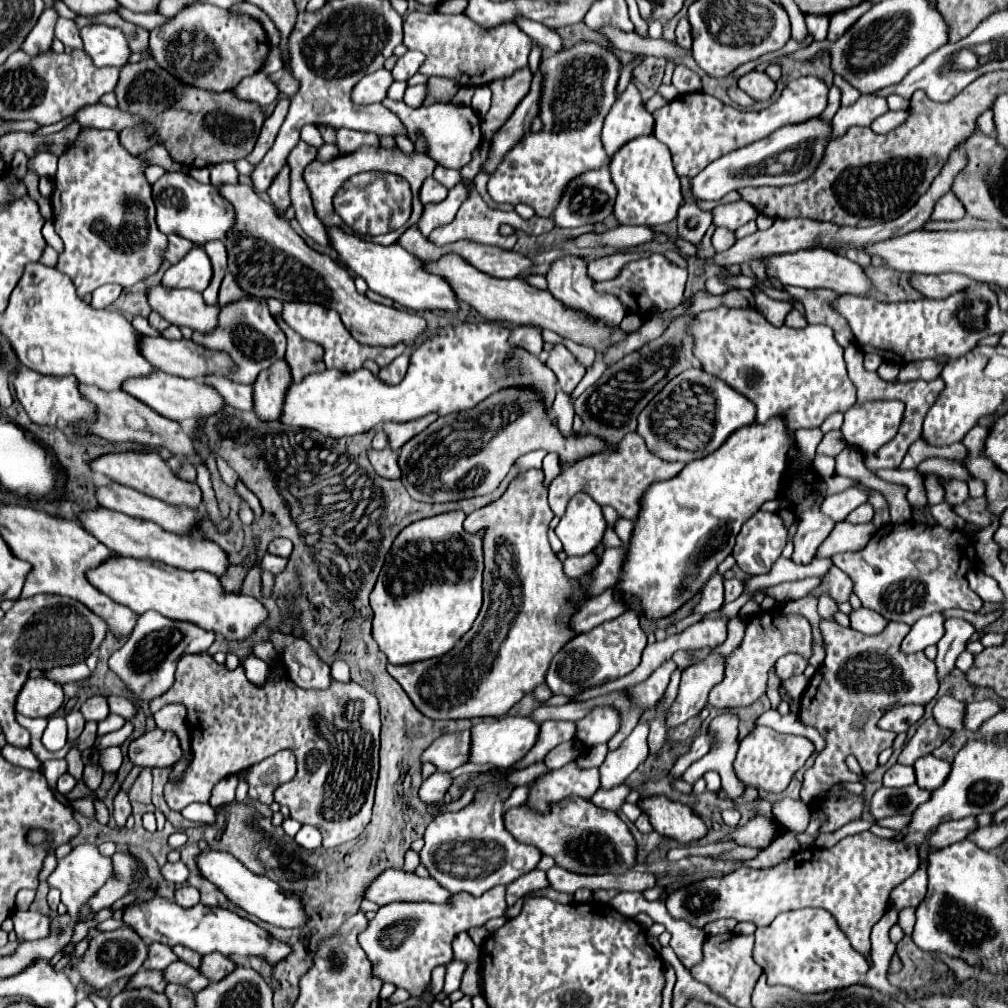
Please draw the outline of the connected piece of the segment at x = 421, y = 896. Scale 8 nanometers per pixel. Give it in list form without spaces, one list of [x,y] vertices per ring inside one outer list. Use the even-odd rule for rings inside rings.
[[[384,869],[364,891],[364,899],[374,901],[378,905],[386,905],[390,901],[432,901],[446,903],[450,893],[442,889],[432,877],[422,879],[414,873],[402,869]]]

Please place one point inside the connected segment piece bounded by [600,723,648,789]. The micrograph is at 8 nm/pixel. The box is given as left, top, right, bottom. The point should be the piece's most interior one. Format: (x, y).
(619, 764)

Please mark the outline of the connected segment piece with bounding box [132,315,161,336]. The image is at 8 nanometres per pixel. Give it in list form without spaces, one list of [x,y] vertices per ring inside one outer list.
[[[136,315],[136,317],[134,317],[134,321],[132,321],[132,325],[134,325],[141,334],[147,336],[159,336],[161,334],[159,331],[156,331],[156,329],[152,329],[148,320],[142,317],[142,315]]]

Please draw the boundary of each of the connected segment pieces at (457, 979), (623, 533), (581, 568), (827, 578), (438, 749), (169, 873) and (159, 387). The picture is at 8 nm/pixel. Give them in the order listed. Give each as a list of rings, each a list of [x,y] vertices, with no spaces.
[[[450,961],[448,969],[446,969],[446,979],[444,979],[444,993],[450,995],[452,991],[456,991],[462,983],[462,973],[464,973],[464,965],[460,961]]]
[[[618,519],[618,523],[616,523],[616,535],[622,539],[622,543],[624,545],[628,545],[630,543],[630,539],[632,539],[632,531],[634,531],[634,521],[628,521],[628,519]]]
[[[596,551],[582,555],[582,557],[568,557],[564,561],[564,573],[568,577],[576,577],[576,575],[584,575],[586,571],[590,571],[592,567],[596,567],[600,563],[600,555]]]
[[[832,565],[832,567],[828,569],[828,573],[822,575],[820,585],[810,591],[810,595],[818,599],[820,595],[828,593],[836,603],[844,603],[844,601],[850,599],[852,587],[854,587],[854,585],[852,585],[852,579],[850,579],[848,575],[844,575],[842,569],[838,569],[836,565]]]
[[[470,731],[440,735],[428,749],[424,749],[420,761],[436,765],[438,771],[452,771],[466,763]]]
[[[178,861],[178,863],[166,863],[162,869],[160,869],[160,873],[162,873],[162,877],[166,879],[166,881],[170,881],[170,883],[184,883],[186,879],[188,879],[188,869],[186,869],[186,865],[182,863],[182,861]]]
[[[156,371],[156,375],[150,375],[148,379],[128,379],[124,381],[122,387],[126,393],[132,397],[140,399],[142,403],[148,403],[156,413],[164,415],[166,419],[172,421],[184,421],[184,419],[208,419],[210,415],[216,415],[224,409],[226,401],[222,395],[206,383],[200,383],[196,379],[184,379],[184,377],[174,377],[164,371]]]

